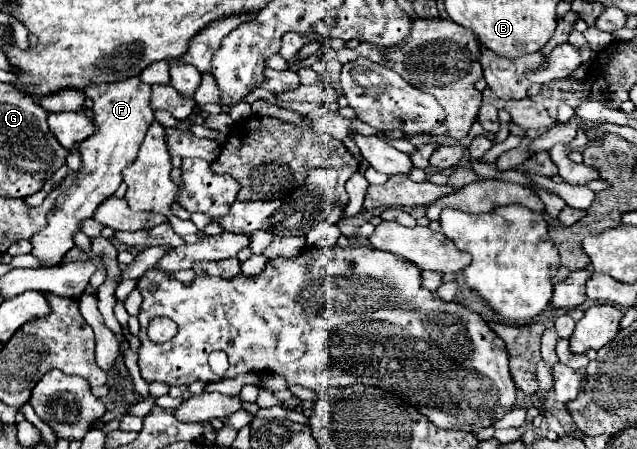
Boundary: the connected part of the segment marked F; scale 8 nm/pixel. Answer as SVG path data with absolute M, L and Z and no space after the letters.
M129 78L117 84L101 84L101 86L89 84L85 88L85 96L93 100L93 114L95 114L93 120L97 132L79 146L81 166L77 178L73 180L69 190L57 196L53 208L47 214L47 226L29 240L33 246L31 254L43 266L57 266L63 262L63 256L75 246L73 234L81 230L83 220L93 218L93 212L99 208L103 200L115 194L115 190L123 182L121 176L123 168L127 168L135 160L147 128L155 122L153 110L149 108L151 88L143 84L139 78Z

